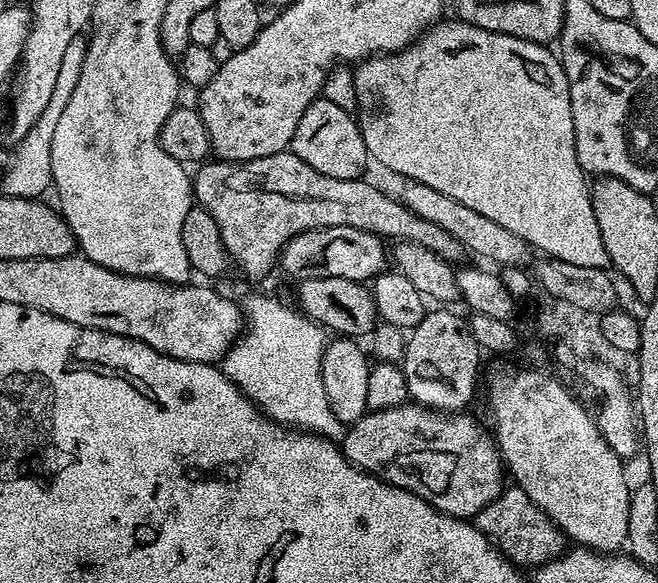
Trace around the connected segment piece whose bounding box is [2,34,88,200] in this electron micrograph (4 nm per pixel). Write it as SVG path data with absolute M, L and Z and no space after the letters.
M81 34L70 38L62 57L62 66L58 70L58 79L50 102L46 105L46 110L42 110L42 118L38 118L35 126L15 145L16 153L12 156L12 165L4 172L3 195L30 200L43 197L43 192L52 188L50 154L54 146L54 129L58 126L58 118L62 118L62 110L66 110L66 102L70 102L70 94L74 94L74 86L78 86L78 77L82 74L82 62L86 58L87 49L87 35Z

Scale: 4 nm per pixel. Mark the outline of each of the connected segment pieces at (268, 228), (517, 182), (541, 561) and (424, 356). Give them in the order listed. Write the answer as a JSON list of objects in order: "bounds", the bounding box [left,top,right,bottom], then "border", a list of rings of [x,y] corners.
[{"bounds":[194,150,466,276],"border":[[[291,150],[278,154],[270,154],[266,158],[254,158],[239,162],[204,162],[194,172],[194,200],[199,207],[205,208],[218,222],[218,234],[222,234],[222,242],[226,246],[231,263],[236,264],[248,276],[264,276],[273,267],[277,267],[280,252],[284,243],[291,236],[302,234],[306,230],[318,230],[330,226],[354,226],[358,230],[373,232],[388,242],[414,242],[414,246],[424,246],[438,258],[449,262],[457,262],[466,256],[466,250],[442,226],[434,226],[434,222],[426,222],[426,218],[418,218],[401,204],[395,195],[387,196],[380,188],[367,184],[367,179],[347,180],[346,178],[326,178],[326,174],[318,174],[314,166],[306,166],[302,158],[298,158]]]},{"bounds":[353,18,608,269],"border":[[[459,18],[448,19],[441,19],[427,28],[414,43],[407,44],[401,52],[377,54],[355,65],[353,82],[357,106],[354,115],[359,123],[362,138],[366,142],[369,157],[375,163],[377,160],[382,167],[397,172],[400,178],[422,182],[442,194],[450,194],[450,198],[462,202],[462,206],[470,206],[470,210],[478,210],[478,214],[498,222],[498,226],[506,226],[506,230],[518,234],[518,238],[525,240],[529,249],[536,251],[537,248],[544,256],[553,256],[562,262],[571,262],[574,266],[607,269],[608,255],[606,246],[602,246],[602,233],[598,231],[598,222],[594,218],[590,184],[589,181],[584,181],[586,173],[578,162],[576,153],[574,114],[570,110],[568,79],[557,53],[551,47],[535,44],[526,38],[514,38],[510,34],[482,30],[478,26],[470,26]]]},{"bounds":[474,486,566,566],"border":[[[515,486],[505,487],[500,496],[490,502],[490,506],[480,511],[474,523],[478,531],[486,534],[500,553],[517,566],[543,566],[555,560],[566,548],[566,537],[556,523],[538,506],[534,506],[522,489]]]},{"bounds":[402,306,482,413],"border":[[[448,306],[425,311],[422,322],[407,333],[404,345],[402,367],[409,397],[422,407],[435,408],[437,412],[454,413],[467,409],[476,392],[476,375],[480,372],[482,350],[474,342],[465,317],[452,311],[456,310]]]}]

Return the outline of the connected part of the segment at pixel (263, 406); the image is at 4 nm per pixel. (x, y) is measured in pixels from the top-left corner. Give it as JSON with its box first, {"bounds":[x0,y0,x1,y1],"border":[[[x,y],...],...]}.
{"bounds":[222,296,342,441],"border":[[[272,296],[250,297],[243,301],[242,312],[246,317],[246,331],[222,361],[222,370],[230,382],[239,386],[241,392],[277,424],[339,441],[342,425],[330,410],[320,369],[326,345],[325,329],[299,311],[288,310]]]}

